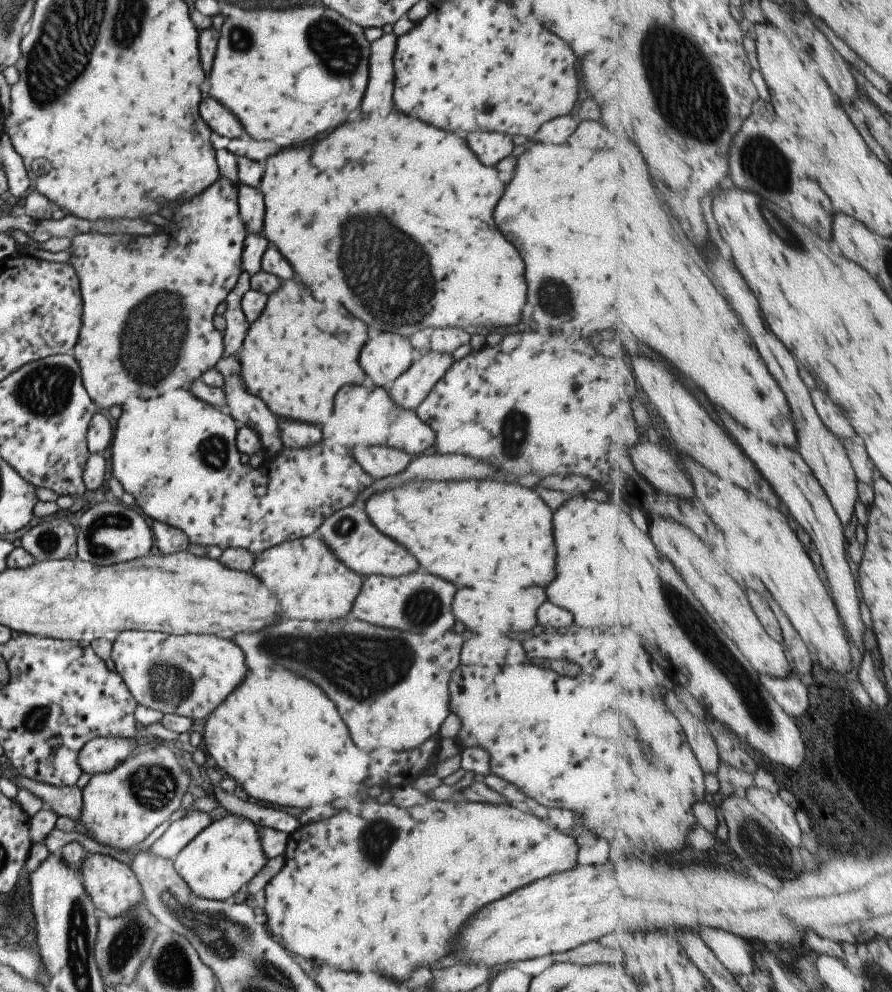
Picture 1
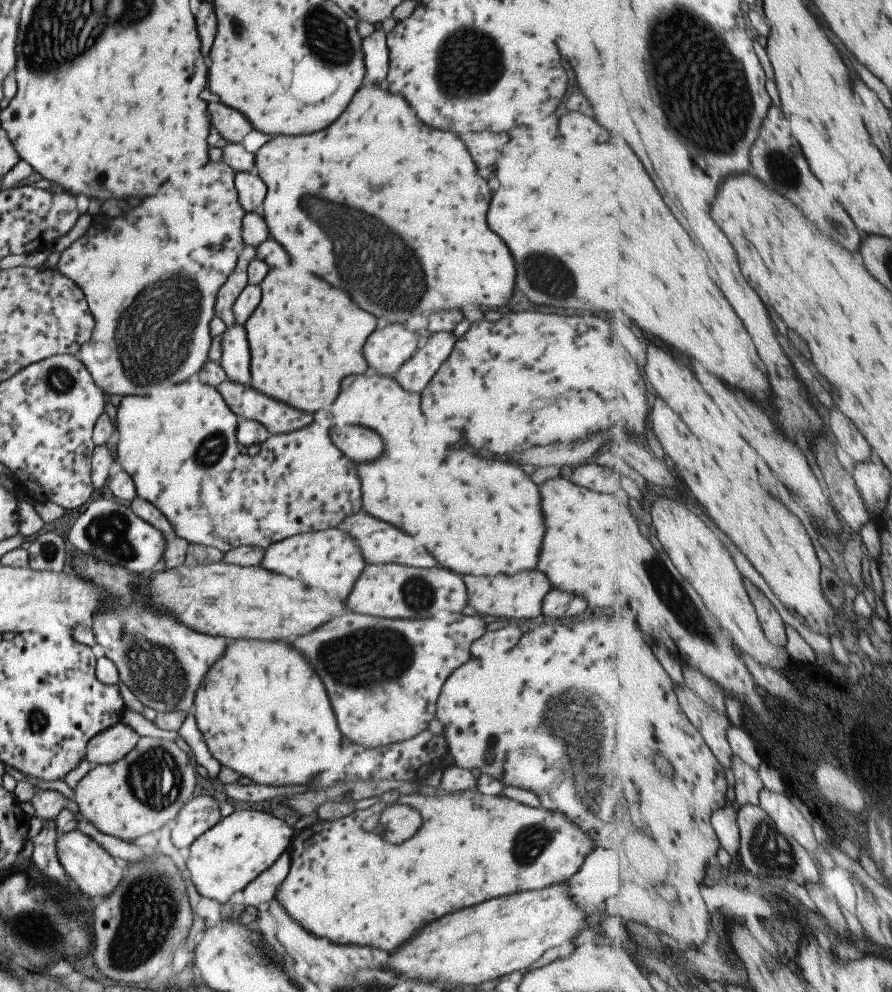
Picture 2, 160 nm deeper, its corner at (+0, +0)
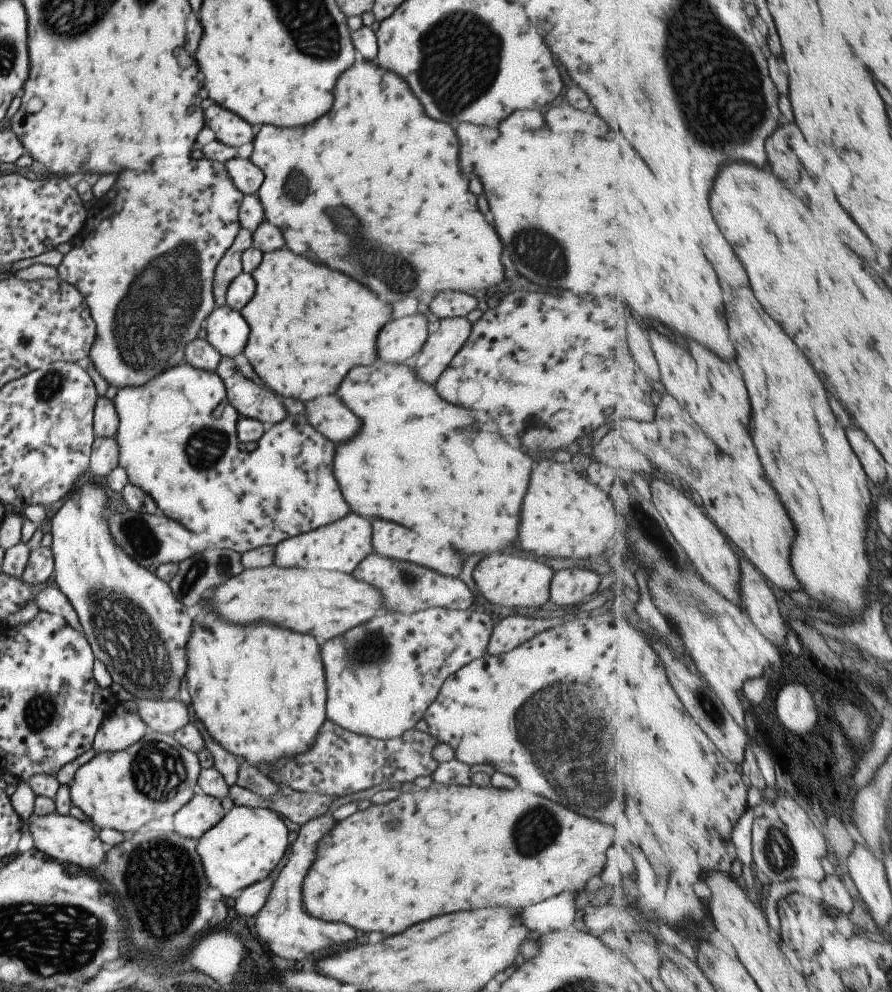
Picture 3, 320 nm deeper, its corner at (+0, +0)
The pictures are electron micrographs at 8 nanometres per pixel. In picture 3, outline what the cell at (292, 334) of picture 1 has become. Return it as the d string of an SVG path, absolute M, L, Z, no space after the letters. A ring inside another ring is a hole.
M288 248L265 251L259 264L250 272L255 288L252 299L240 310L250 331L242 354L265 388L285 398L317 398L335 392L343 376L359 364L373 364L375 338L379 330L391 320L391 306L381 302L377 294L369 292L357 280L337 270L317 270L315 262L305 254L293 254Z

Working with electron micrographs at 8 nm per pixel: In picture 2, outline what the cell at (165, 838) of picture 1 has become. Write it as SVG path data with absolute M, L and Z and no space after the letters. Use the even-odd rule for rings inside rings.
M195 796L177 812L171 825L171 843L176 849L187 848L219 820L216 800L209 796Z

